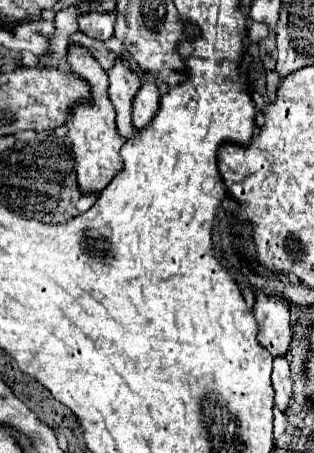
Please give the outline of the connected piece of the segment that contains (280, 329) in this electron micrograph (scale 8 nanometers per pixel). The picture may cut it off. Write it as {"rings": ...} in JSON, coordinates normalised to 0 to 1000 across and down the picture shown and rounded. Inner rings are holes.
{"rings":[[[825,649],[812,662],[806,693],[825,711],[825,759],[850,768],[869,790],[908,786],[927,764],[920,671],[895,653]]]}

